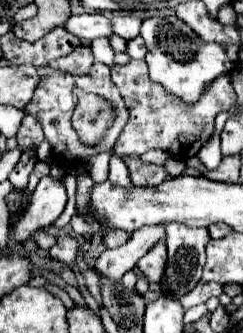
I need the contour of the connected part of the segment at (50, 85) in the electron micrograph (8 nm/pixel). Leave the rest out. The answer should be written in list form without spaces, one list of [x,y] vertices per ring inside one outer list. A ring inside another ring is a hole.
[[[95,62],[91,72],[87,76],[73,76],[73,74],[63,74],[63,72],[57,72],[57,70],[47,70],[45,72],[45,78],[41,82],[41,86],[35,90],[35,96],[33,100],[25,106],[27,112],[38,112],[38,120],[41,122],[43,132],[45,132],[45,140],[49,140],[51,148],[53,148],[53,160],[57,164],[61,164],[63,168],[69,168],[69,166],[77,166],[81,164],[85,158],[89,156],[95,156],[99,152],[111,152],[115,142],[117,142],[117,136],[121,134],[123,126],[127,124],[127,118],[129,118],[129,112],[123,104],[123,98],[117,90],[117,86],[113,84],[111,80],[111,74],[109,74],[109,68],[105,64],[99,64]],[[81,92],[93,92],[93,94],[99,94],[103,98],[107,98],[113,106],[115,106],[115,122],[111,126],[111,130],[107,132],[103,144],[97,144],[97,146],[85,146],[79,142],[73,126],[71,126],[71,114],[77,106],[77,98]]]

